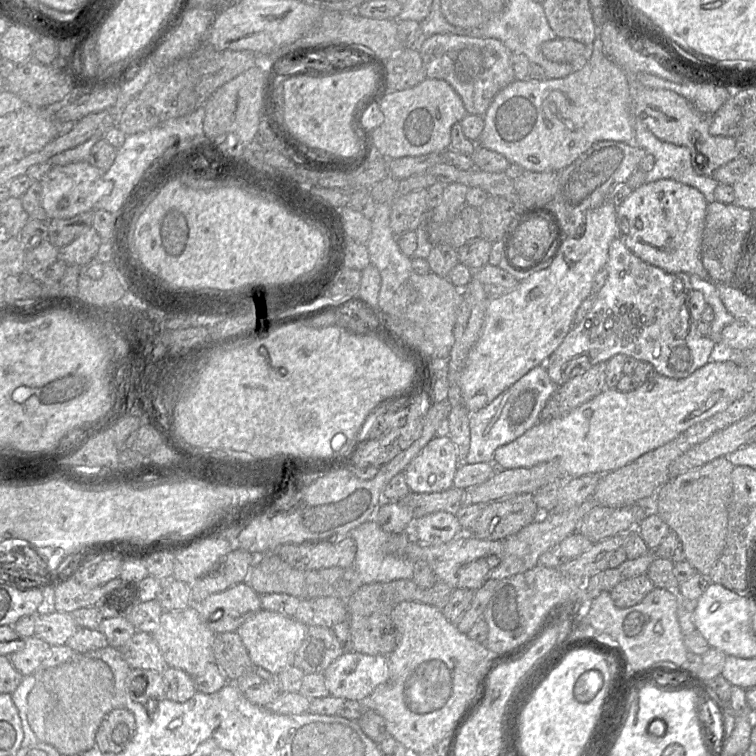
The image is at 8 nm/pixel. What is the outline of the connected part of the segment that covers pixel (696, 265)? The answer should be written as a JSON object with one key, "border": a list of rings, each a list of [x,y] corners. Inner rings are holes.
{"border":[[[660,179],[644,183],[634,189],[617,207],[617,238],[642,261],[668,273],[687,273],[707,278],[701,261],[701,243],[708,203],[696,188],[673,179]]]}

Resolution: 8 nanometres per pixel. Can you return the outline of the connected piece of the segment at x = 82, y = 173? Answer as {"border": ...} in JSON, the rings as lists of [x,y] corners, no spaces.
{"border":[[[88,161],[52,165],[40,181],[41,203],[48,219],[72,218],[80,213],[92,211],[94,205],[113,189],[113,183],[104,179],[104,172]]]}

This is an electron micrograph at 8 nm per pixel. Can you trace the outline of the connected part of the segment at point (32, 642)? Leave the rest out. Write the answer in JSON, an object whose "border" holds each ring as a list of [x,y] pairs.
{"border":[[[33,635],[26,638],[22,647],[8,657],[22,676],[28,676],[41,670],[41,663],[48,656],[49,649],[48,643]]]}

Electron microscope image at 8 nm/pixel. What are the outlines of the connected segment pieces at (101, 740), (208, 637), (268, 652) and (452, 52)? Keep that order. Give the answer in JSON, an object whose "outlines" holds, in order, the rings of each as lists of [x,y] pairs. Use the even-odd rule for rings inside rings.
{"outlines":[[[[115,708],[102,719],[96,735],[95,747],[102,753],[120,753],[133,740],[136,721],[133,713],[126,708]]],[[[190,605],[183,610],[163,611],[159,627],[152,635],[168,667],[181,669],[193,678],[201,675],[214,661],[216,633],[201,620],[195,605]]],[[[261,609],[242,623],[236,632],[253,665],[264,668],[276,676],[285,668],[294,665],[294,658],[306,636],[307,626],[294,617]]],[[[434,34],[423,37],[417,48],[425,76],[449,83],[461,97],[467,114],[483,116],[496,94],[515,80],[512,52],[495,38]]]]}

